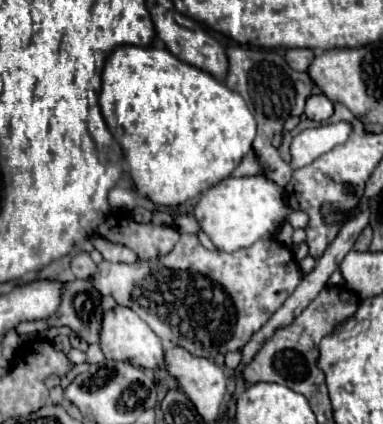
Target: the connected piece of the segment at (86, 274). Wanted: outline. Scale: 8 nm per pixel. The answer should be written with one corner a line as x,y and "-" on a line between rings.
80,251
76,257
72,257
70,269
78,279
90,279
90,275
96,271
96,263
90,259
88,253

